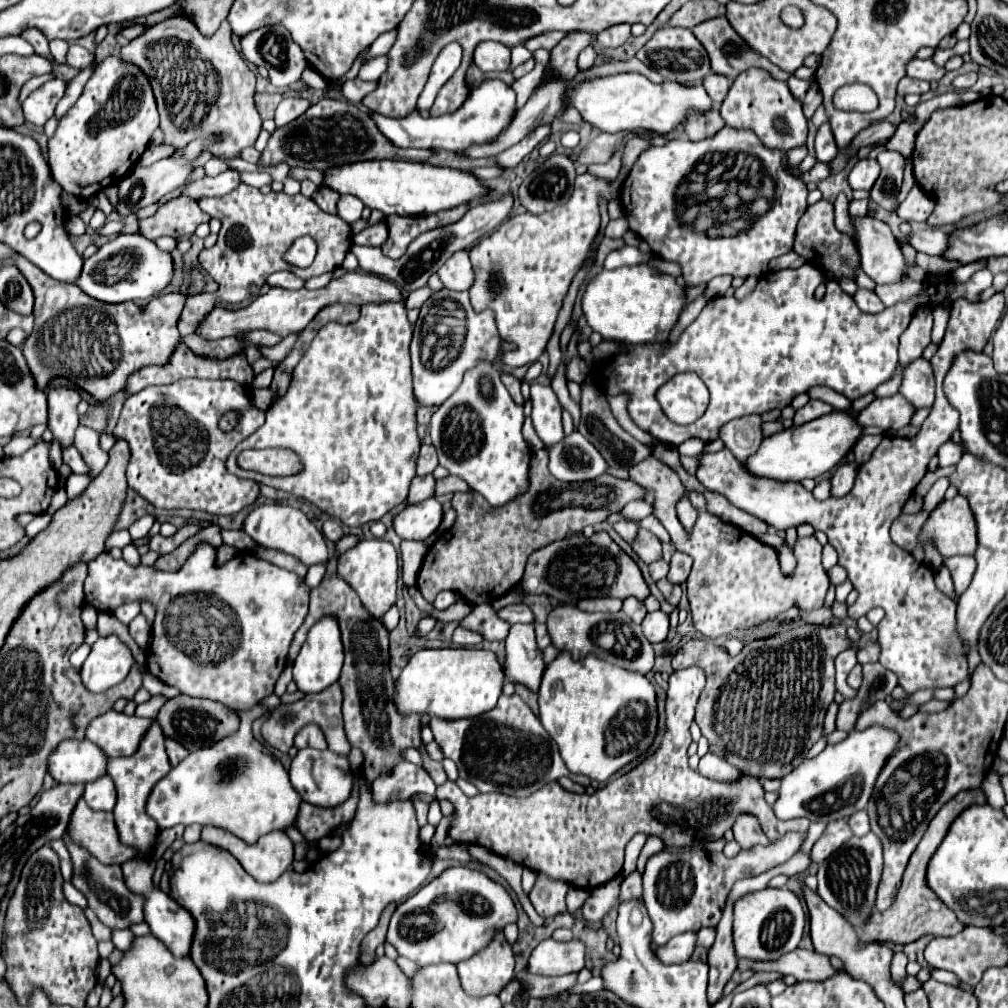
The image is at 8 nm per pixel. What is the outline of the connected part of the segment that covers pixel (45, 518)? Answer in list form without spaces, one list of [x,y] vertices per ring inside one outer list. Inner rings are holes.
[[[42,514],[42,516],[36,516],[24,530],[26,530],[26,536],[28,538],[32,538],[32,536],[36,536],[40,530],[44,530],[46,526],[48,526],[48,522],[50,522],[50,514]]]

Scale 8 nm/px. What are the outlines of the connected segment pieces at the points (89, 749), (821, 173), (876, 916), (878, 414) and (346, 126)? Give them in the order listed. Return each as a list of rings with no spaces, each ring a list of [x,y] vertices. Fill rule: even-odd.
[[[64,740],[58,744],[58,748],[48,758],[48,774],[54,776],[56,782],[70,782],[70,784],[88,784],[96,778],[106,776],[108,756],[100,752],[98,746],[92,746],[88,740]]]
[[[818,162],[810,172],[804,172],[804,174],[800,174],[798,178],[802,180],[802,182],[822,182],[822,180],[826,180],[830,176],[830,168],[826,166],[826,164],[822,164],[822,162]]]
[[[982,788],[976,790],[962,790],[960,794],[956,794],[956,798],[952,798],[952,802],[946,802],[940,812],[936,814],[936,818],[932,818],[932,822],[928,824],[928,830],[924,834],[924,838],[920,840],[918,848],[914,850],[914,854],[910,856],[910,862],[906,866],[904,872],[904,886],[900,888],[896,902],[892,904],[892,908],[888,908],[886,912],[874,912],[868,922],[862,926],[862,940],[864,942],[894,942],[894,944],[908,944],[918,940],[924,934],[932,934],[932,936],[956,936],[964,924],[958,922],[956,914],[952,910],[948,910],[938,898],[936,894],[932,894],[932,890],[926,886],[926,866],[928,860],[932,858],[932,854],[936,852],[936,848],[940,846],[948,826],[952,824],[952,820],[968,806],[972,804],[984,804],[986,796],[982,792]]]
[[[894,394],[890,398],[876,398],[862,412],[858,412],[860,426],[878,426],[882,430],[898,430],[908,426],[914,408],[900,396]]]
[[[322,98],[314,106],[310,106],[296,122],[290,122],[288,126],[276,128],[266,150],[262,152],[260,164],[272,164],[272,162],[288,162],[290,168],[302,166],[302,168],[318,168],[318,170],[330,170],[334,166],[344,166],[360,160],[410,160],[410,162],[426,162],[430,156],[434,156],[432,150],[418,150],[418,148],[398,148],[380,134],[376,122],[372,122],[370,112],[364,108],[358,108],[354,104],[334,100],[334,98]]]

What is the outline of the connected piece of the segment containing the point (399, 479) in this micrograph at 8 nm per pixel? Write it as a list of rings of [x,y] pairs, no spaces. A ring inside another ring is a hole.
[[[382,302],[362,306],[362,316],[354,324],[328,322],[312,340],[310,348],[294,368],[292,384],[286,396],[272,404],[266,412],[266,424],[236,446],[230,454],[226,468],[240,478],[250,478],[260,484],[268,484],[294,496],[306,498],[328,516],[338,518],[348,526],[362,526],[380,520],[394,506],[402,504],[408,496],[412,478],[416,476],[416,456],[420,450],[420,438],[416,432],[416,396],[412,394],[412,368],[410,346],[412,326],[406,318],[402,302]],[[284,448],[292,450],[302,464],[302,470],[290,476],[270,476],[238,466],[238,454],[242,450]]]

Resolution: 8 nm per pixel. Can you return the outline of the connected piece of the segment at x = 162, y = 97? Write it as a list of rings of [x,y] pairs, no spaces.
[[[176,14],[146,28],[142,36],[122,46],[122,60],[140,66],[152,82],[164,144],[182,148],[194,138],[224,134],[224,140],[214,144],[210,152],[228,160],[238,158],[244,148],[256,144],[262,130],[262,118],[254,106],[256,74],[234,48],[230,36],[228,20],[208,38],[200,34],[198,26],[186,14]]]

